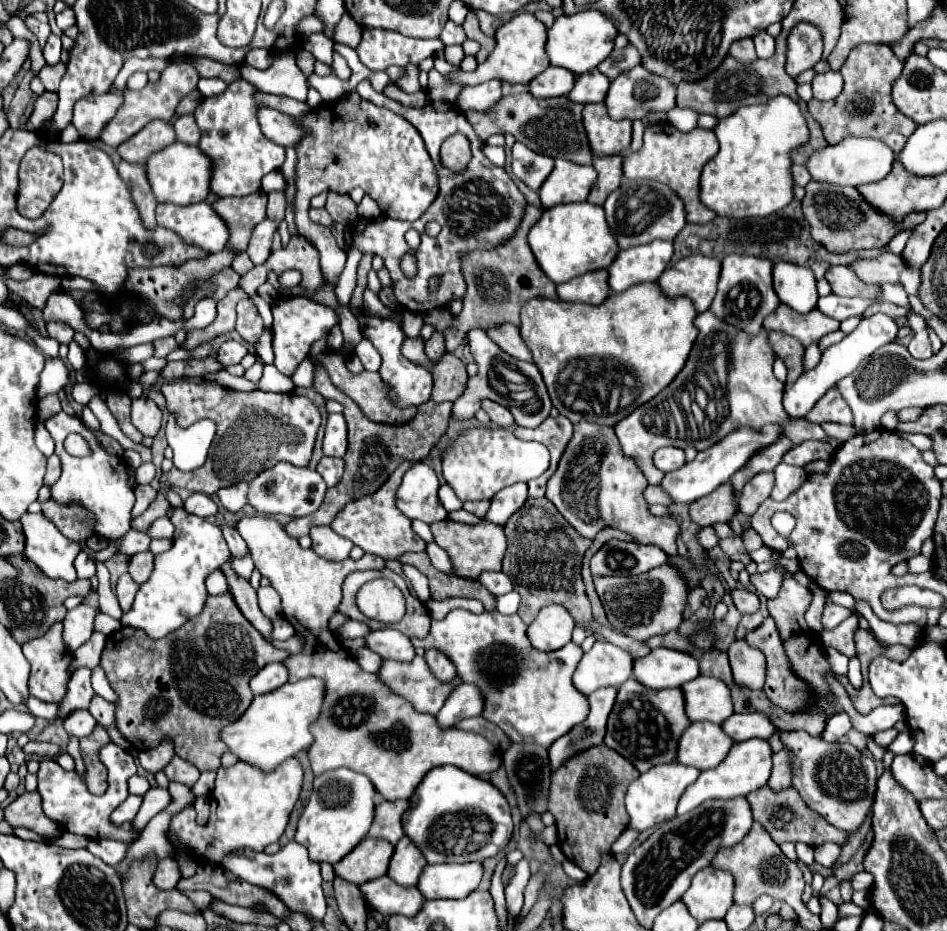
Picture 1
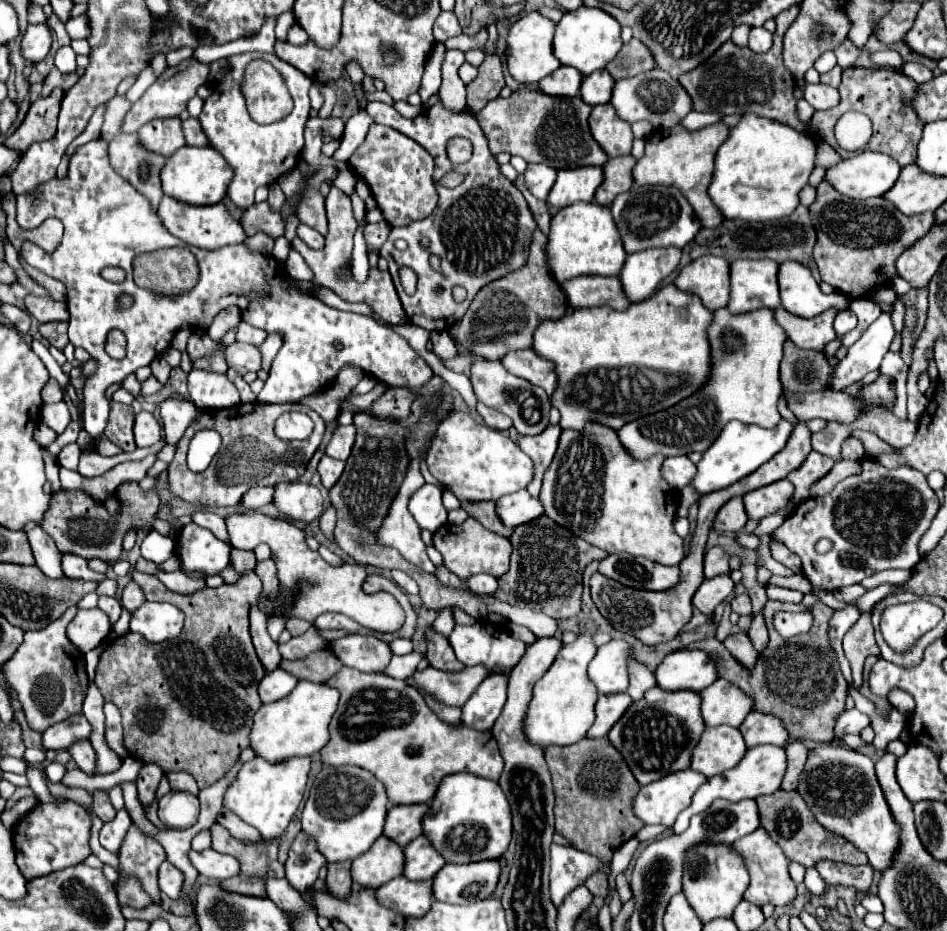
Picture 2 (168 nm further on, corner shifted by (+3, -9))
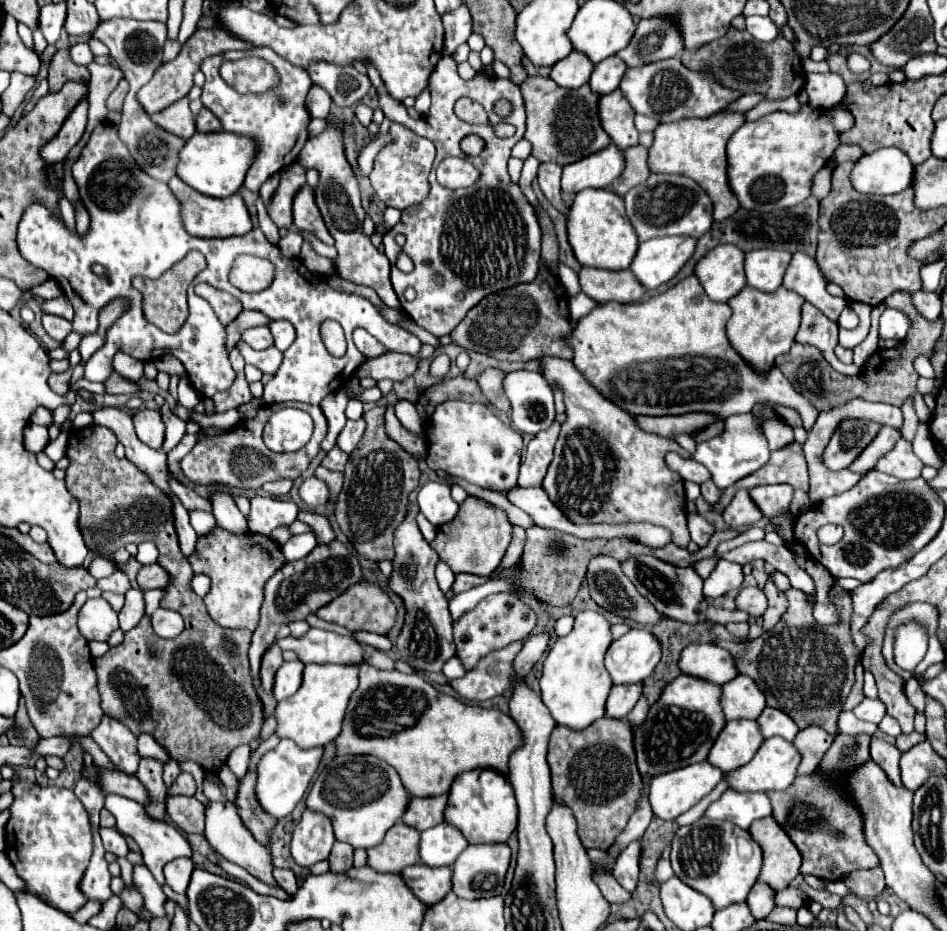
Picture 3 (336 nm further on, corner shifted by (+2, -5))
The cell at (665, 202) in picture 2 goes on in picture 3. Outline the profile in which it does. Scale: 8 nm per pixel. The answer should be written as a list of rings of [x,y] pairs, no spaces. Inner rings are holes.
[[[652,174],[626,196],[626,214],[634,224],[640,242],[658,236],[704,236],[712,226],[712,202],[708,194],[692,180],[676,174]]]

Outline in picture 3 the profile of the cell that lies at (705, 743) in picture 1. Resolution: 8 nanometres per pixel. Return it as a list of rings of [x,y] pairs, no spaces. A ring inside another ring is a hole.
[[[732,720],[716,738],[708,760],[722,772],[732,772],[750,762],[764,738],[756,720]]]

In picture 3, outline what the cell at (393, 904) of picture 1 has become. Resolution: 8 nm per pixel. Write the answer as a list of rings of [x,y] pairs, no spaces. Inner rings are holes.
[[[420,862],[402,870],[402,876],[412,892],[428,906],[440,902],[452,890],[452,868],[448,866],[432,868]]]

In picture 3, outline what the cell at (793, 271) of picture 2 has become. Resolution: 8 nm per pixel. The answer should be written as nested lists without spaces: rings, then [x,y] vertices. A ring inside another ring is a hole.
[[[794,254],[792,262],[784,274],[784,288],[794,290],[800,294],[806,302],[814,304],[818,310],[822,310],[830,320],[838,322],[838,316],[842,308],[846,306],[844,298],[830,296],[826,290],[826,276],[818,268],[818,262],[808,254]]]

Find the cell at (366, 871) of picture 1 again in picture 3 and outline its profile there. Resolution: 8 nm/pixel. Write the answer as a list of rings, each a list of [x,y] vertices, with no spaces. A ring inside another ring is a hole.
[[[396,822],[386,832],[386,838],[368,850],[368,866],[378,872],[402,872],[406,866],[420,862],[418,842],[418,830],[406,826],[404,822]]]

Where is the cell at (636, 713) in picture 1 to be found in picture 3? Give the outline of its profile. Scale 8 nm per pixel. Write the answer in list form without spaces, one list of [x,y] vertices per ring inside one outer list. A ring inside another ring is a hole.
[[[682,674],[670,682],[664,688],[660,700],[650,708],[644,726],[634,728],[634,748],[640,772],[656,776],[706,760],[714,738],[718,738],[726,726],[720,698],[722,686],[706,682],[704,678]]]

